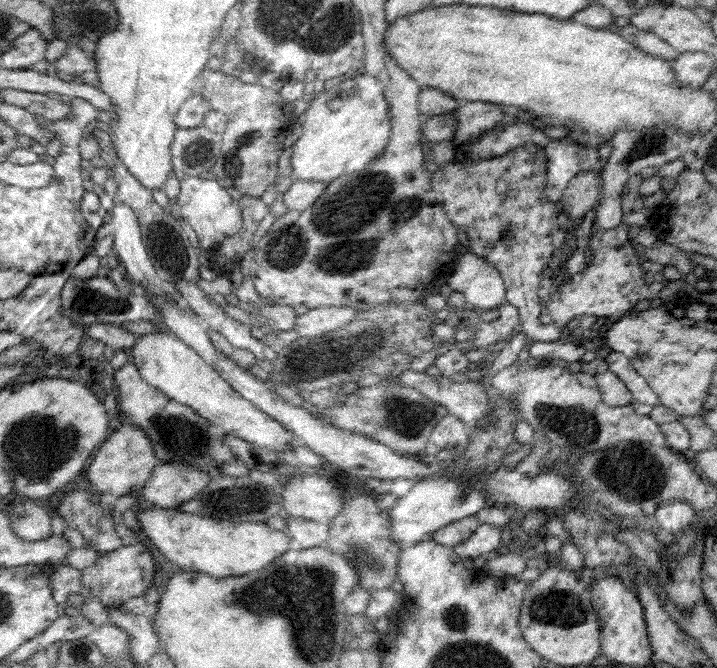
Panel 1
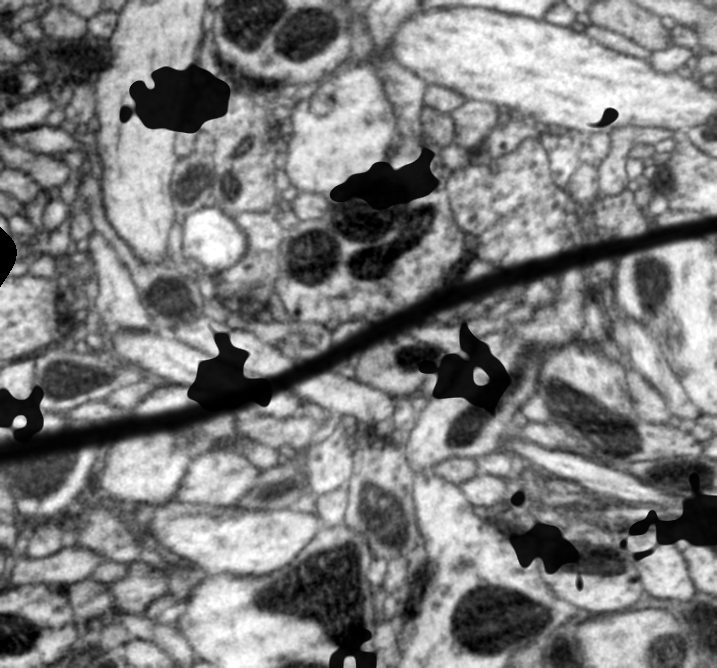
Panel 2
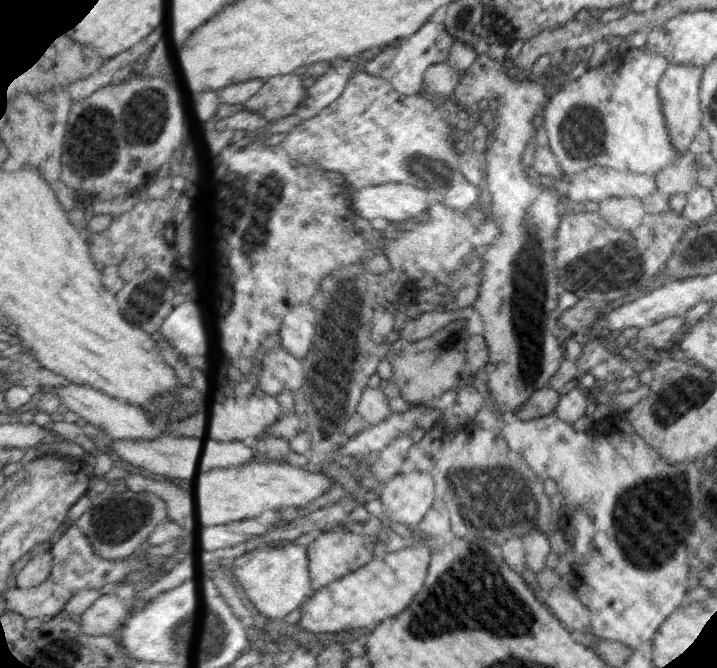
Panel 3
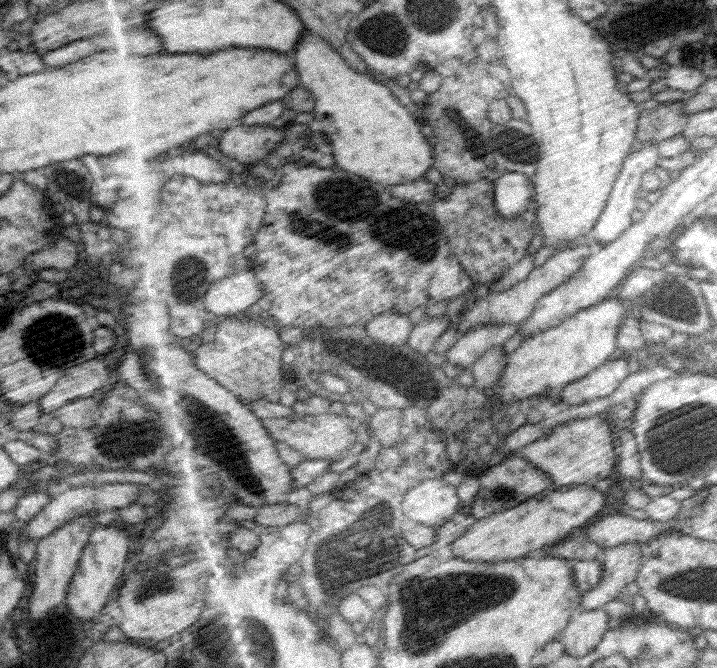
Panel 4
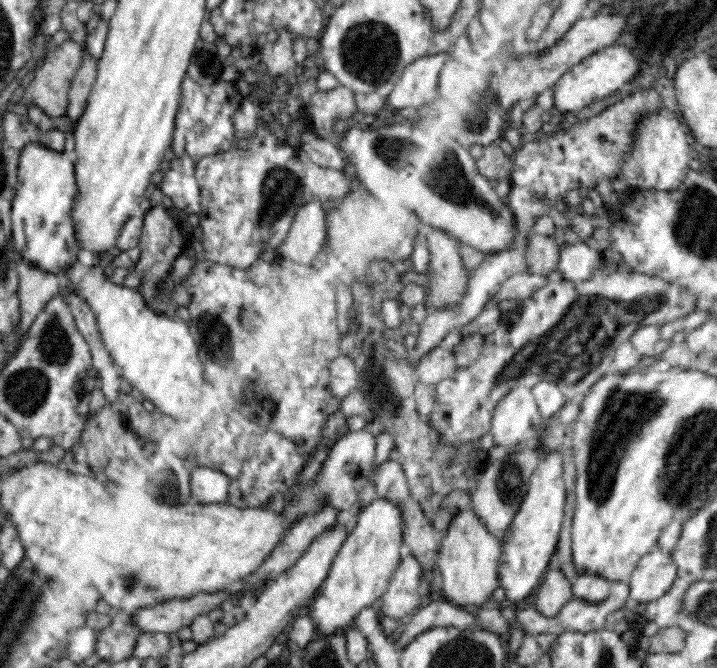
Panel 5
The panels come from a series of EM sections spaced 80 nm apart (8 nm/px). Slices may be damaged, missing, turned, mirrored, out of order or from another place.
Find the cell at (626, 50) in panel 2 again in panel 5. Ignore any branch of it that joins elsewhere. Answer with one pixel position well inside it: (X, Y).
(78, 94)

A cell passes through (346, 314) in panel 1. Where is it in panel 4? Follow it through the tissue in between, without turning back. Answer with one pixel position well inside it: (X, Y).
(391, 330)

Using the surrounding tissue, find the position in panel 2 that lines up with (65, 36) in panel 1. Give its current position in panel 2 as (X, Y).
(73, 82)

